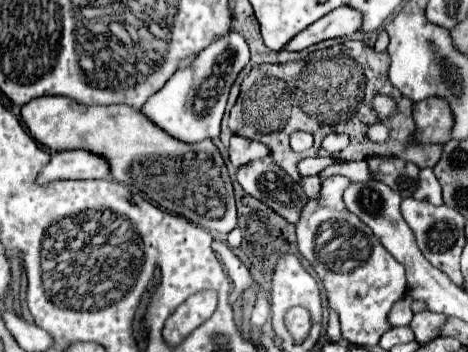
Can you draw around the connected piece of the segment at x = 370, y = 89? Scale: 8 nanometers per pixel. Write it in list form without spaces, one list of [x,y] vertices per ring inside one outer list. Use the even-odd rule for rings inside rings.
[[[345,40],[325,50],[317,50],[311,54],[311,62],[303,62],[303,88],[297,88],[301,68],[293,62],[289,64],[261,64],[251,70],[251,74],[241,84],[241,94],[237,104],[229,116],[229,128],[233,134],[239,134],[249,140],[257,140],[265,144],[271,152],[271,158],[277,166],[281,166],[293,182],[301,182],[301,174],[297,164],[307,156],[331,156],[321,148],[321,142],[331,132],[347,132],[351,144],[343,152],[349,160],[363,160],[365,156],[399,156],[409,158],[419,168],[435,166],[441,156],[441,144],[407,144],[413,136],[415,124],[411,116],[413,102],[405,98],[387,78],[389,70],[389,54],[377,52],[365,42]],[[377,94],[385,94],[395,100],[397,114],[387,120],[389,140],[385,144],[375,144],[367,138],[367,128],[379,120],[373,110],[373,98]],[[303,130],[315,134],[315,144],[311,150],[293,152],[289,146],[289,138],[293,132]]]

